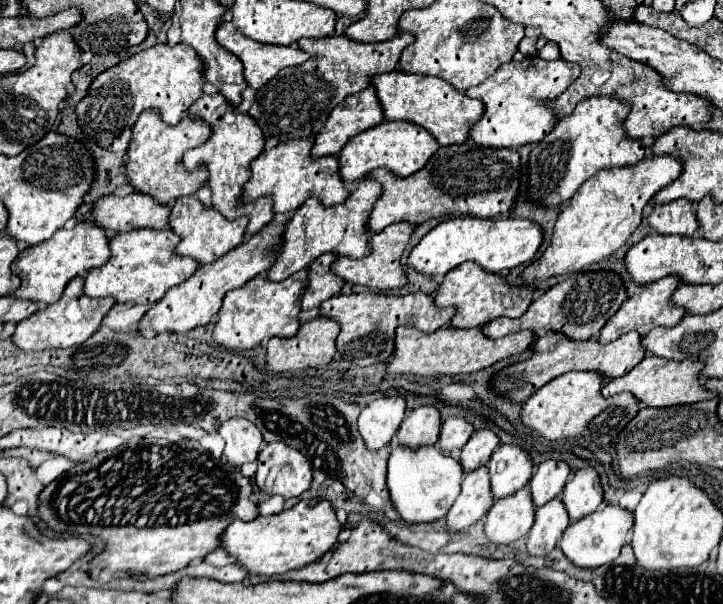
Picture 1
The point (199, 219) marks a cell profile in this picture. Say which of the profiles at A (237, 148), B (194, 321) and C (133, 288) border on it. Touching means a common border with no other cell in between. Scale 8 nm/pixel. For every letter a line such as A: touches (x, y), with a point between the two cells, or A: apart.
A: touches (233, 220)
B: touches (222, 255)
C: touches (177, 244)

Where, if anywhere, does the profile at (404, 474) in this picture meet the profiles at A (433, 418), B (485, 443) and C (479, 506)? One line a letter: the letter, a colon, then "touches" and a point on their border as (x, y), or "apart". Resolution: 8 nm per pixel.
A: touches (412, 449)
B: touches (461, 467)
C: touches (457, 495)

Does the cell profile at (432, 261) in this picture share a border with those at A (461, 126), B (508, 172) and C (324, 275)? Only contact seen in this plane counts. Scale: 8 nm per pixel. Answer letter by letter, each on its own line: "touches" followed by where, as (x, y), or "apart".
A: apart
B: touches (475, 216)
C: apart

